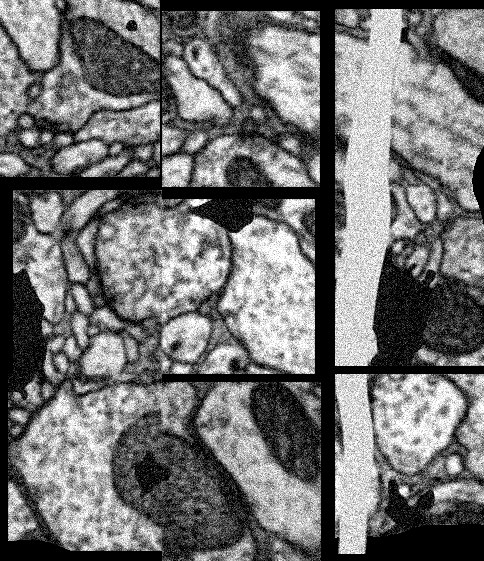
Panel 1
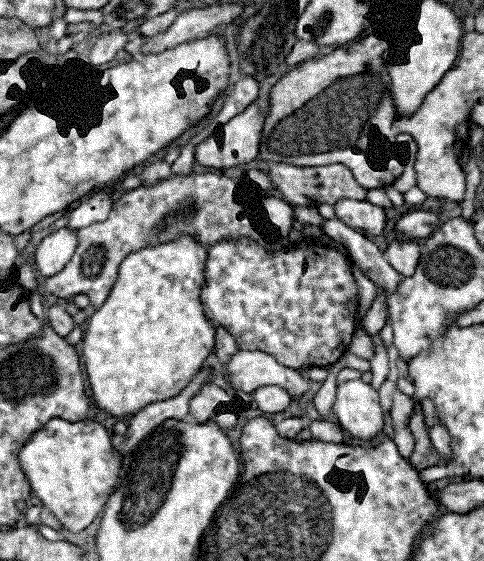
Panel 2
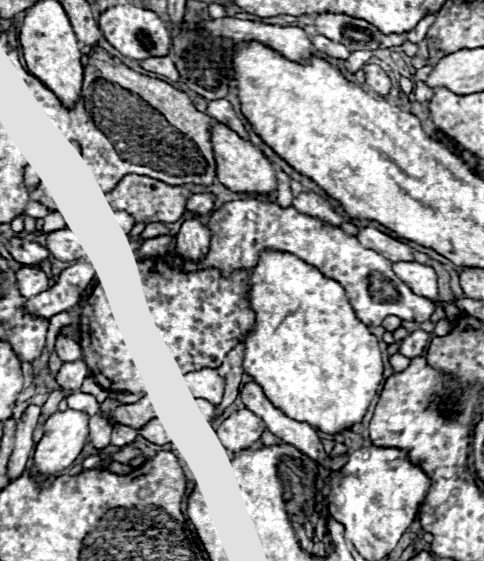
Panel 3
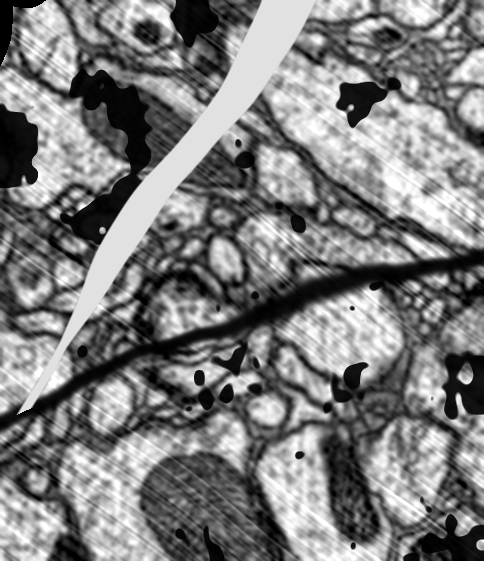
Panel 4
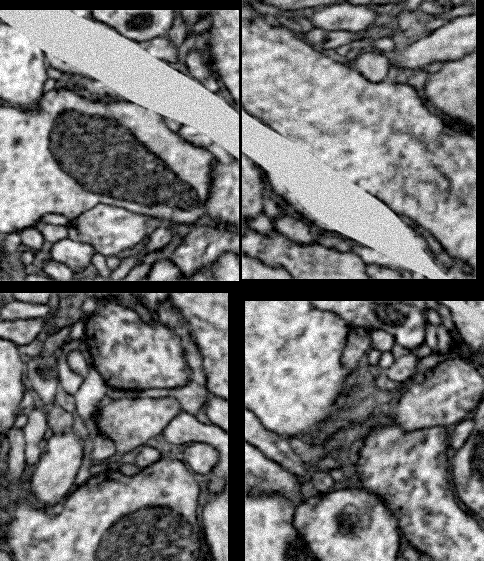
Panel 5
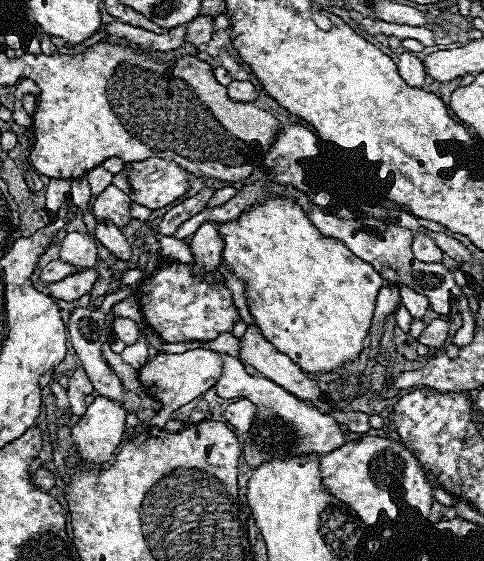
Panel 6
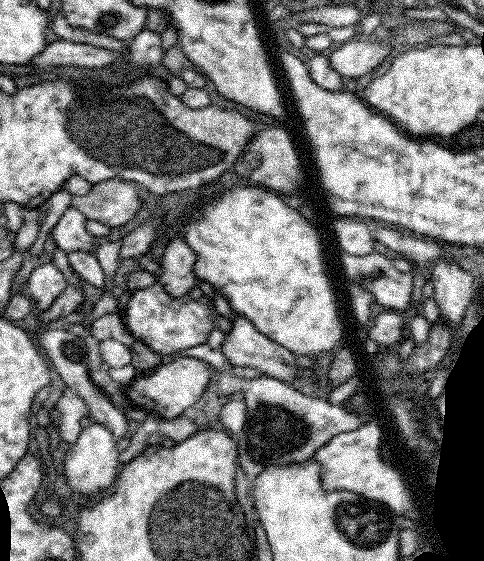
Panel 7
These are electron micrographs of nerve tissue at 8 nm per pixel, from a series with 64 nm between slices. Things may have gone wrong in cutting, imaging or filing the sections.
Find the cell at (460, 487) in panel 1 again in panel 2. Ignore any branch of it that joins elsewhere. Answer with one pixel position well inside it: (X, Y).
(23, 544)

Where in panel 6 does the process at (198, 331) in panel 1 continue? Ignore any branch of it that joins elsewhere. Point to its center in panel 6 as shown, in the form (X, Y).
(174, 379)

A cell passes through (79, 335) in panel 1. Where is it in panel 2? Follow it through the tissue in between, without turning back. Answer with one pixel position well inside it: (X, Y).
(379, 369)

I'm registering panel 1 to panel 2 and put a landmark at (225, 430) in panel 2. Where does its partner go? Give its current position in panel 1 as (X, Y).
(209, 392)

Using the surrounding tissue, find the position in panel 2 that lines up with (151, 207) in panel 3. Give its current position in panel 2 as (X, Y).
(323, 197)

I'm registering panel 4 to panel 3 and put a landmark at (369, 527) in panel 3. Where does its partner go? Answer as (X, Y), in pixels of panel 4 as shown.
(407, 489)

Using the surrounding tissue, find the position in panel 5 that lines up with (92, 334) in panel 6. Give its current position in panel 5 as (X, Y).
(46, 375)

